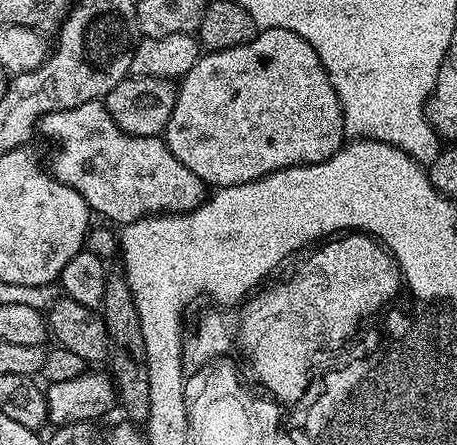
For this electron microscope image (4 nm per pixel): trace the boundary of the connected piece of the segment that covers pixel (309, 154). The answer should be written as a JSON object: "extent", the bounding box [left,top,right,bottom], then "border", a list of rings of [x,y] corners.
{"extent":[165,28,345,188],"border":[[[285,28],[260,29],[255,38],[251,42],[246,42],[244,46],[204,53],[193,64],[193,68],[181,78],[175,95],[175,103],[172,105],[172,112],[168,118],[165,141],[167,147],[173,152],[173,156],[177,156],[177,160],[181,160],[181,164],[185,164],[185,168],[189,168],[189,172],[193,172],[200,183],[208,182],[211,188],[243,186],[246,182],[255,182],[267,174],[284,170],[290,166],[312,166],[323,162],[326,158],[332,158],[341,149],[345,142],[343,110],[340,105],[335,104],[331,88],[327,85],[323,73],[320,73],[319,62],[316,61],[317,52],[309,50],[309,45],[301,36],[297,36],[297,32],[289,32]]]}

